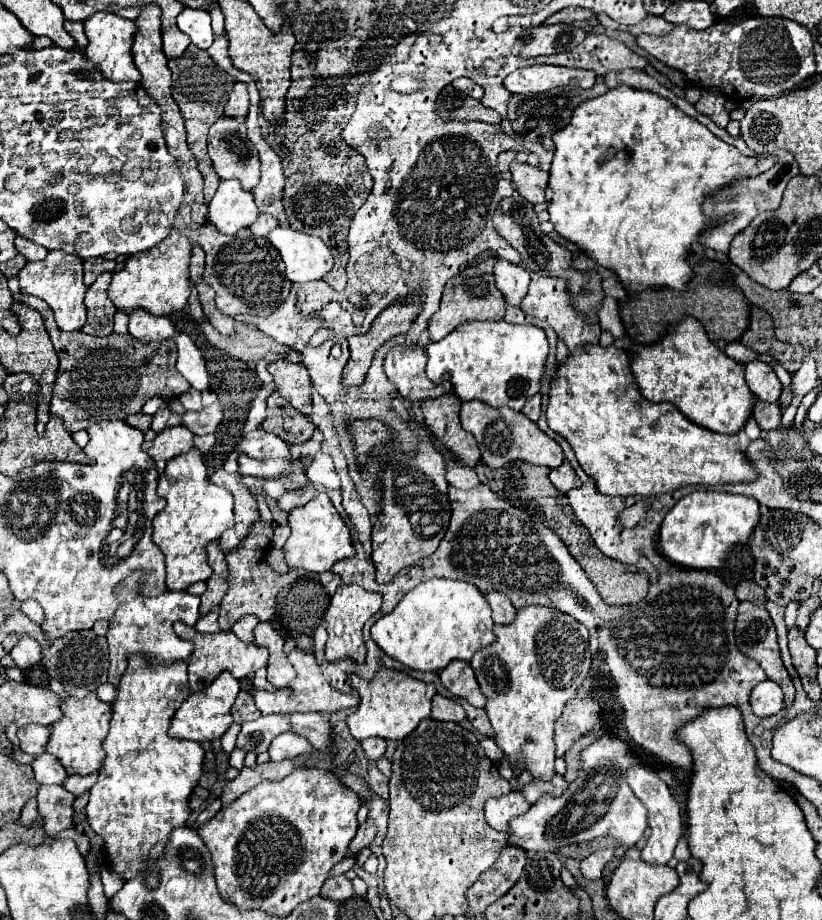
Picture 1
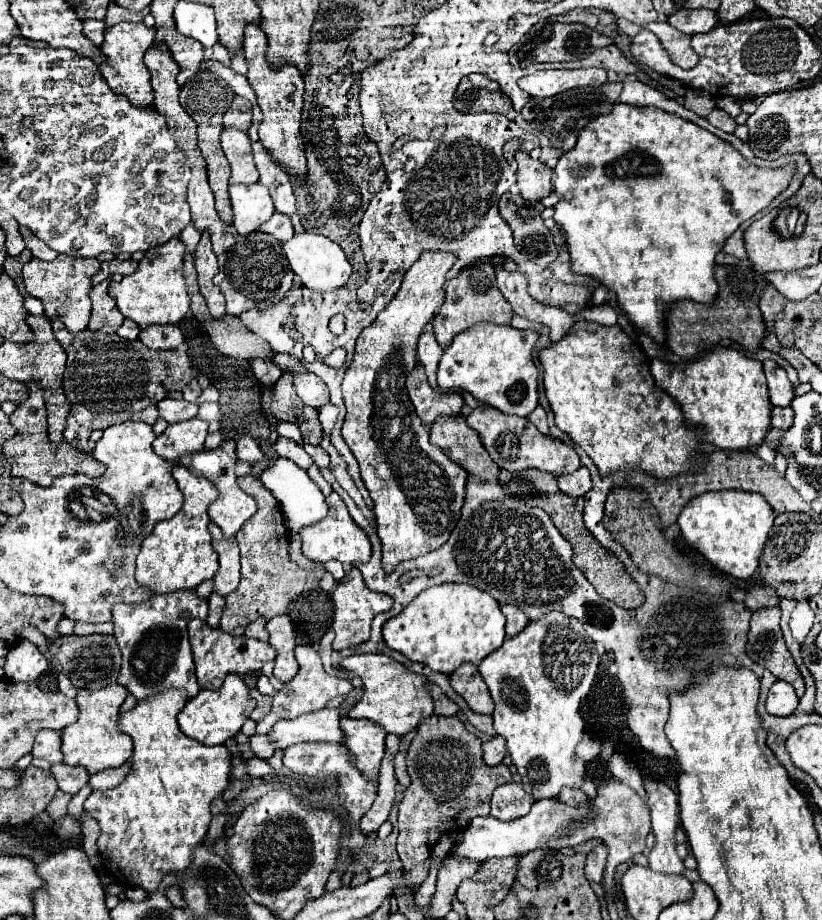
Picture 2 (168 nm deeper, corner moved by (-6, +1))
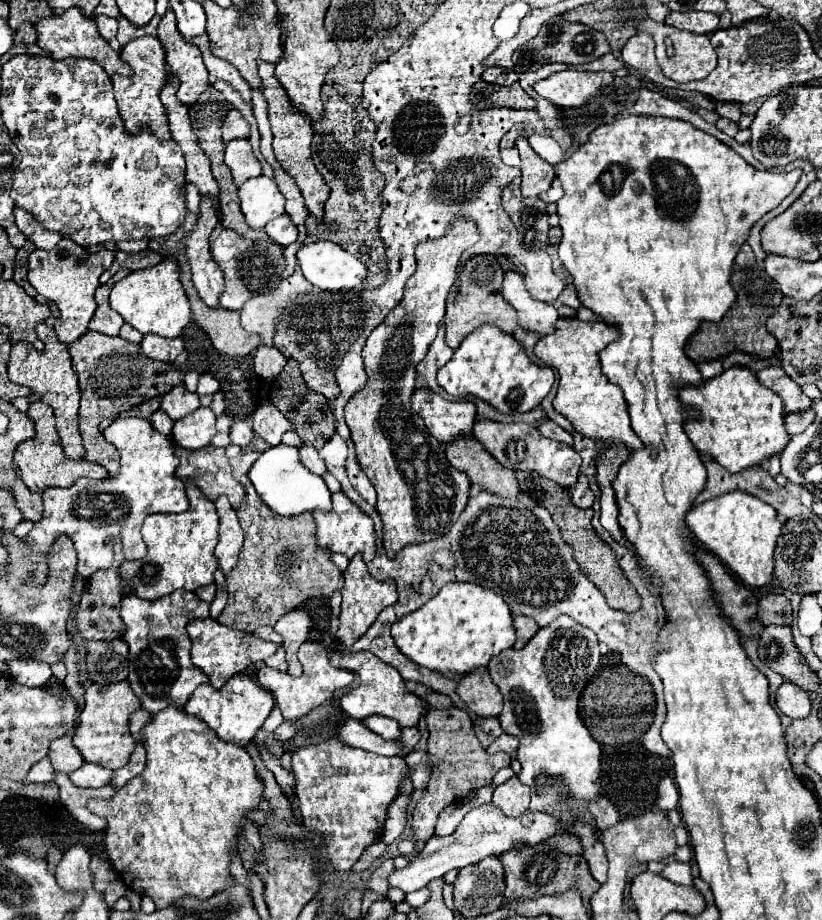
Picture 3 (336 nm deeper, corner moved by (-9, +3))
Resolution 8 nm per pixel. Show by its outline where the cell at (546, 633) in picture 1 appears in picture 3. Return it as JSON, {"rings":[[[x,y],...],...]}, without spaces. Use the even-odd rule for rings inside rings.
{"rings":[[[560,616],[546,628],[540,628],[538,634],[524,646],[524,650],[504,650],[488,664],[490,676],[498,686],[500,694],[504,696],[504,710],[502,710],[502,728],[504,732],[516,736],[520,740],[518,748],[518,762],[522,764],[522,772],[518,774],[520,782],[532,788],[532,802],[530,812],[546,812],[554,814],[562,824],[566,824],[568,834],[580,838],[582,856],[586,858],[592,876],[602,884],[606,882],[606,852],[604,844],[596,836],[594,816],[588,810],[590,800],[600,798],[600,744],[590,736],[588,728],[584,726],[578,714],[578,698],[590,678],[596,674],[600,664],[600,650],[596,634],[582,624],[576,624],[570,616]]]}

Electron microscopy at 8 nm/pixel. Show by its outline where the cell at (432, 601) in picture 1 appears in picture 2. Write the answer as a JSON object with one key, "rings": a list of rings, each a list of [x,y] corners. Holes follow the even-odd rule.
{"rings":[[[437,584],[423,590],[397,618],[391,618],[383,624],[383,638],[387,646],[395,652],[405,654],[413,662],[427,664],[435,672],[451,674],[463,662],[479,664],[487,654],[497,650],[505,640],[505,616],[499,610],[497,600],[487,592],[469,586],[469,584]]]}

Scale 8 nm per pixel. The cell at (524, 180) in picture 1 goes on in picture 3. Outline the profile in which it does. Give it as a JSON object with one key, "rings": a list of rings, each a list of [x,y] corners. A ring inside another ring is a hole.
{"rings":[[[522,136],[516,140],[516,148],[520,150],[520,158],[522,158],[522,194],[524,196],[538,196],[542,192],[546,192],[556,176],[554,166],[548,164],[546,160],[542,160],[532,146],[528,144],[528,140]]]}

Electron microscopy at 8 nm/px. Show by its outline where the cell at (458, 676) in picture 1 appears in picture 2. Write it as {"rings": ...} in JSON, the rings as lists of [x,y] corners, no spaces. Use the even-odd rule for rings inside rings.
{"rings":[[[461,664],[453,674],[449,674],[449,680],[453,690],[461,694],[475,712],[481,712],[481,714],[493,712],[493,700],[491,700],[489,688],[483,682],[477,666]]]}

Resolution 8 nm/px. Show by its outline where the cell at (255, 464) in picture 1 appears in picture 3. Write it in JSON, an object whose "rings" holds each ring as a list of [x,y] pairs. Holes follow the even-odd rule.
{"rings":[[[234,420],[232,428],[230,428],[230,440],[232,440],[232,444],[238,444],[238,446],[244,448],[244,446],[250,444],[252,438],[254,438],[252,426],[248,422],[244,422],[244,420]]]}

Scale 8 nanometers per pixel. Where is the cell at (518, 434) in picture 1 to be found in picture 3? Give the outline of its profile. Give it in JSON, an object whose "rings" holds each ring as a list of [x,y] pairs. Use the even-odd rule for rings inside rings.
{"rings":[[[478,418],[474,422],[474,438],[486,448],[486,452],[490,452],[504,468],[512,468],[512,470],[526,470],[526,472],[538,472],[540,476],[554,480],[556,484],[560,484],[562,488],[570,488],[576,484],[576,476],[582,464],[580,454],[568,446],[568,444],[560,444],[556,440],[548,440],[546,436],[542,436],[538,432],[536,426],[528,426],[528,424],[498,424],[492,420],[482,420]]]}

